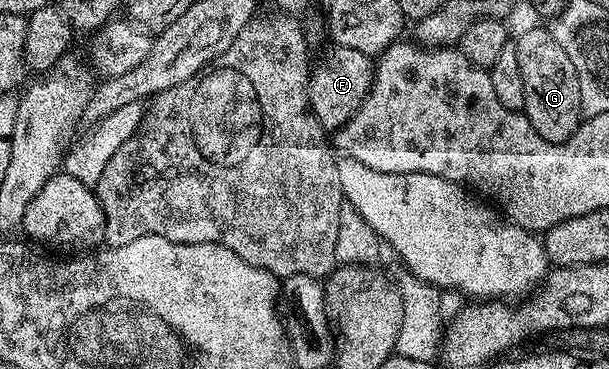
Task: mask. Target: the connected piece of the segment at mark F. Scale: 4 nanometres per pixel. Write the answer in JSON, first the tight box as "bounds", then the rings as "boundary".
{"bounds":[307,46,375,133],"boundary":[[[332,46],[330,50],[320,63],[318,60],[314,64],[307,92],[311,98],[311,114],[324,131],[334,133],[349,122],[370,93],[371,83],[375,80],[375,63],[372,56],[357,53],[357,49]]]}

